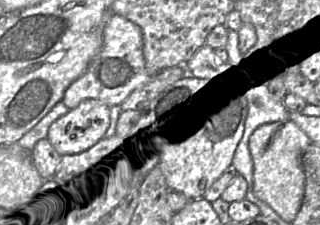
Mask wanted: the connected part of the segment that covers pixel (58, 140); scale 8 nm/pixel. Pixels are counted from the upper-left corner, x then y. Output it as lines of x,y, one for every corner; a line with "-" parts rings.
87,99
54,121
47,138
61,156
79,154
101,141
109,124
110,107

